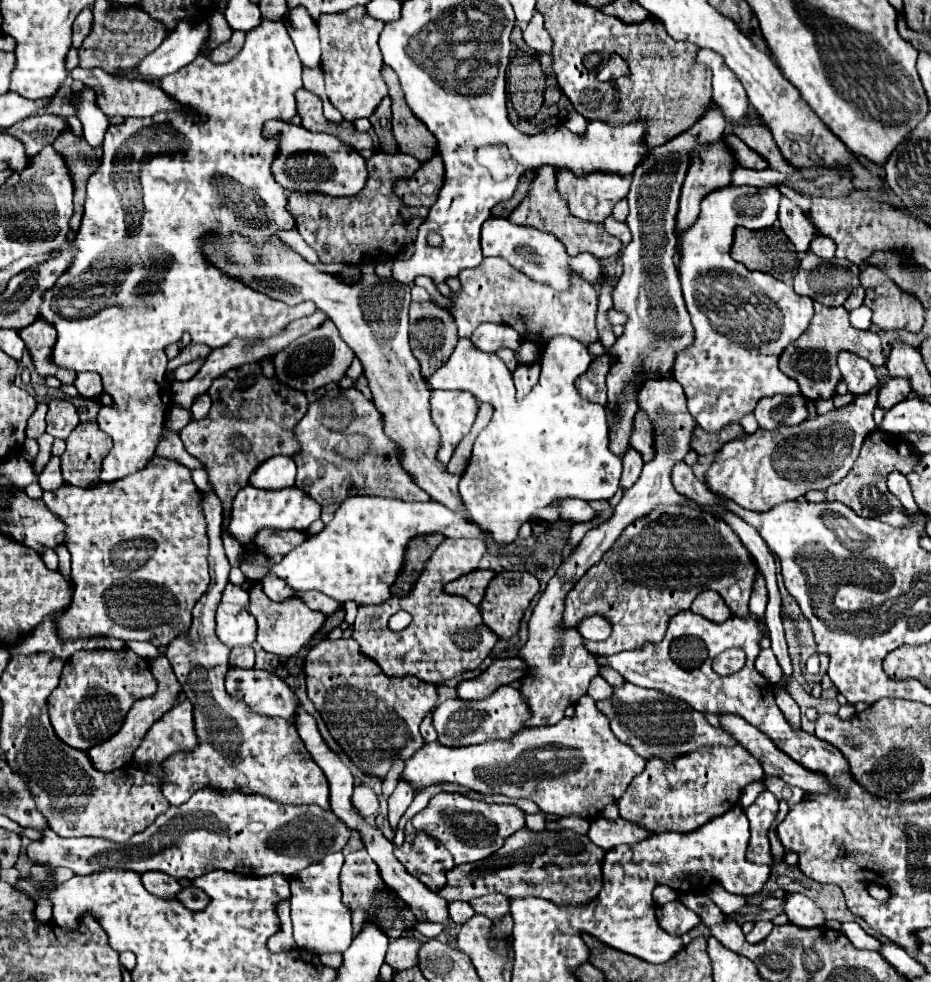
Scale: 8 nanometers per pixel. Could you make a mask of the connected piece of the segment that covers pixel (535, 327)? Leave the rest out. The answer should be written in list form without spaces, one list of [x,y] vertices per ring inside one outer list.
[[[485,257],[479,267],[461,271],[459,281],[463,289],[451,297],[455,305],[451,313],[457,319],[459,335],[471,335],[477,323],[493,321],[511,325],[525,341],[537,341],[541,347],[553,335],[571,335],[585,345],[599,339],[595,329],[597,289],[591,283],[573,279],[573,291],[559,293],[551,287],[529,281],[527,275],[511,267],[501,257]]]

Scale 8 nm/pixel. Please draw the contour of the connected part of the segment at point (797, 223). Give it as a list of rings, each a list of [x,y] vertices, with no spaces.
[[[781,197],[781,205],[779,205],[779,221],[781,221],[781,229],[785,231],[785,235],[791,239],[791,243],[795,245],[797,253],[803,255],[809,249],[809,243],[813,239],[813,225],[811,221],[803,215],[803,211],[787,197]]]

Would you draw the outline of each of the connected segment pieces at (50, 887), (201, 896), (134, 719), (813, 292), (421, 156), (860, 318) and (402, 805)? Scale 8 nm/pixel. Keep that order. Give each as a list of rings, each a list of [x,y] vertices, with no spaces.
[[[33,865],[29,869],[29,875],[25,879],[19,879],[13,887],[25,895],[27,899],[31,899],[33,903],[37,903],[39,899],[49,899],[49,895],[65,881],[69,881],[75,873],[71,869],[65,867],[45,867],[45,865]]]
[[[195,885],[181,889],[177,899],[181,899],[181,903],[185,907],[193,909],[193,911],[201,911],[201,909],[205,909],[209,905],[209,895],[205,891],[201,891],[199,887],[195,887]]]
[[[159,655],[157,659],[153,659],[153,661],[149,663],[149,667],[151,667],[153,677],[159,679],[159,689],[157,689],[157,693],[155,693],[153,697],[141,699],[141,701],[137,701],[137,703],[129,709],[129,713],[127,713],[127,717],[125,717],[121,729],[119,729],[113,737],[109,737],[105,743],[99,743],[97,747],[91,747],[91,749],[89,749],[89,755],[91,755],[91,759],[93,759],[93,765],[95,765],[99,771],[109,773],[109,771],[115,771],[115,769],[119,769],[119,767],[129,765],[131,759],[133,759],[135,749],[139,747],[139,743],[141,743],[143,737],[145,737],[145,731],[149,731],[151,725],[153,725],[157,719],[161,719],[169,707],[173,707],[173,695],[177,695],[177,691],[181,691],[181,685],[177,683],[177,677],[173,675],[173,669],[169,667],[169,663],[167,663],[167,659],[165,659],[163,655]]]
[[[807,251],[799,263],[795,275],[795,291],[807,295],[823,305],[843,305],[859,281],[861,267],[847,259],[821,259],[813,251]]]
[[[383,65],[381,75],[393,101],[393,135],[399,151],[413,155],[419,161],[433,157],[433,147],[437,147],[437,141],[433,139],[433,133],[427,131],[425,123],[421,123],[413,111],[409,111],[409,105],[401,95],[401,85],[397,83],[397,75],[393,75],[387,65]]]
[[[861,305],[851,311],[851,325],[857,329],[869,329],[871,327],[871,311],[869,307]]]
[[[401,779],[399,785],[397,785],[397,789],[393,791],[393,795],[389,797],[389,813],[387,813],[387,819],[391,821],[393,827],[397,827],[401,815],[403,815],[405,809],[411,805],[413,797],[415,797],[415,789],[413,789],[413,785],[411,785],[409,781]]]

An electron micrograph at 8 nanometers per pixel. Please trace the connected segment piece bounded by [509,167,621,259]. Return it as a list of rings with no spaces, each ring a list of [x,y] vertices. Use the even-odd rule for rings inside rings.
[[[543,167],[537,173],[537,179],[531,183],[529,195],[521,201],[521,205],[515,211],[511,211],[509,221],[517,223],[517,225],[531,225],[531,227],[537,227],[541,231],[549,231],[549,233],[557,235],[565,243],[565,247],[571,255],[589,251],[589,253],[597,255],[599,259],[607,259],[607,257],[617,255],[621,251],[621,241],[617,237],[609,235],[601,223],[581,221],[569,213],[567,203],[563,199],[559,199],[559,195],[557,195],[555,171],[551,167]]]

